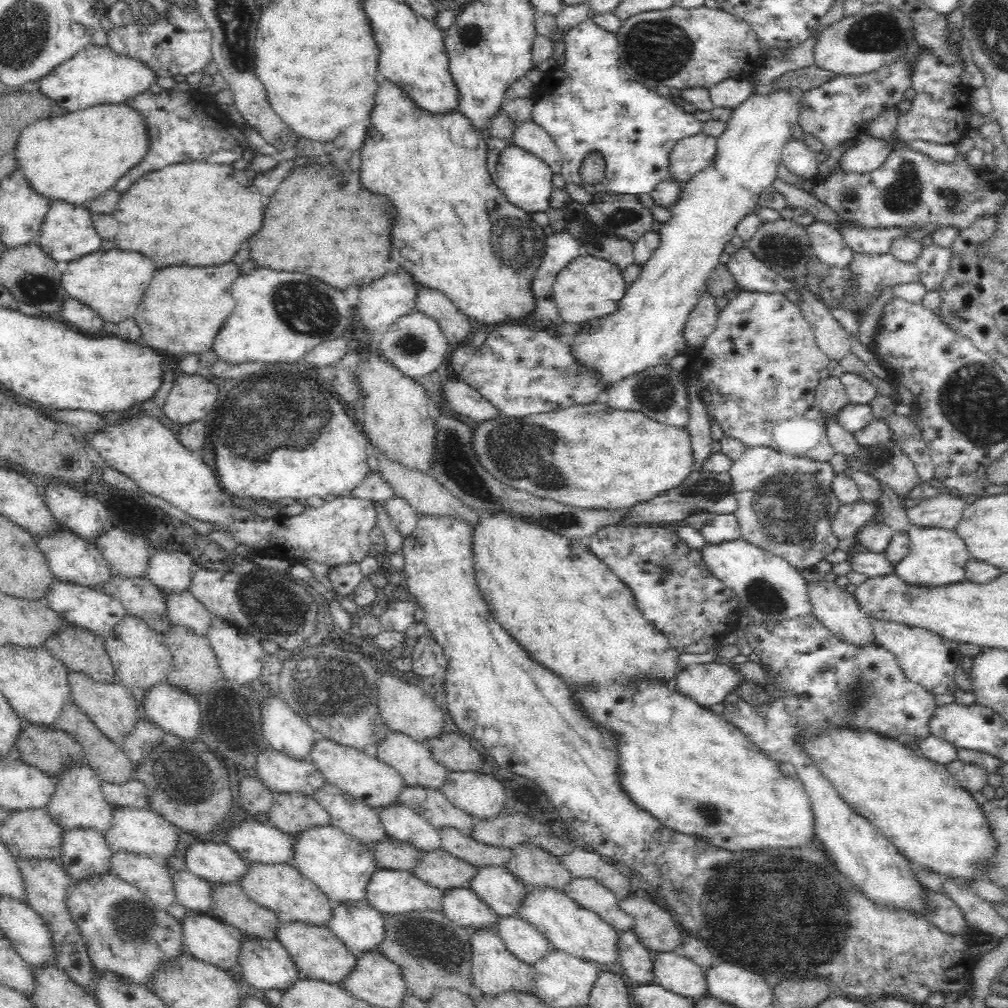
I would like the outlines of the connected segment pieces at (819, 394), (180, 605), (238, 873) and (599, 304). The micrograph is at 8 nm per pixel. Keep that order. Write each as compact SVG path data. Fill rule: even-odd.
M830 376L820 380L816 388L816 406L825 420L836 420L836 414L850 404L850 395L839 377Z
M189 589L166 593L165 603L172 626L196 630L196 633L201 636L206 634L206 628L210 626L211 614Z
M198 840L190 842L184 852L187 870L209 883L238 882L247 869L247 860L227 842Z
M578 256L560 274L552 294L562 322L586 323L592 319L604 318L618 310L618 303L626 294L629 285L622 274L623 270L612 261L596 256Z

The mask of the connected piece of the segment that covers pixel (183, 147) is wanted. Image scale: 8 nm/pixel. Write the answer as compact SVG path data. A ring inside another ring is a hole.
M172 88L154 94L148 89L125 103L144 113L151 141L144 160L136 164L136 168L130 168L132 172L128 172L128 176L123 176L116 182L114 188L122 192L126 192L140 176L154 170L162 170L164 166L190 161L210 161L212 164L230 166L242 160L244 152L250 148L250 142L241 125L226 116L223 108L214 100L214 96L210 95L210 91L202 89L180 91Z

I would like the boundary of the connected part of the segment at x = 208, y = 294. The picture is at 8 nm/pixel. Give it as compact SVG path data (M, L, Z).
M226 262L212 268L160 268L146 288L146 294L134 316L144 334L144 342L167 357L170 354L180 357L198 355L210 350L236 306L230 288L238 276L240 264L236 262Z

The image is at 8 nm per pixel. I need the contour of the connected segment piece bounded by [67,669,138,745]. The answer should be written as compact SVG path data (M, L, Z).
M74 669L67 672L68 686L71 690L71 699L80 705L90 720L114 743L121 745L123 736L133 727L138 720L136 717L136 700L132 695L132 689L118 680L98 681L88 676L88 673Z

